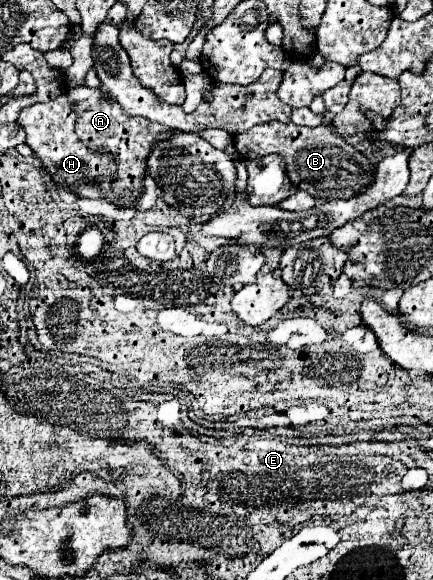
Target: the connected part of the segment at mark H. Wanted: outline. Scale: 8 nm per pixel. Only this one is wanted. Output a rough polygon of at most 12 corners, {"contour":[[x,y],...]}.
{"contour":[[68,92],[22,108],[26,144],[58,188],[108,198],[110,154],[74,132]]}

